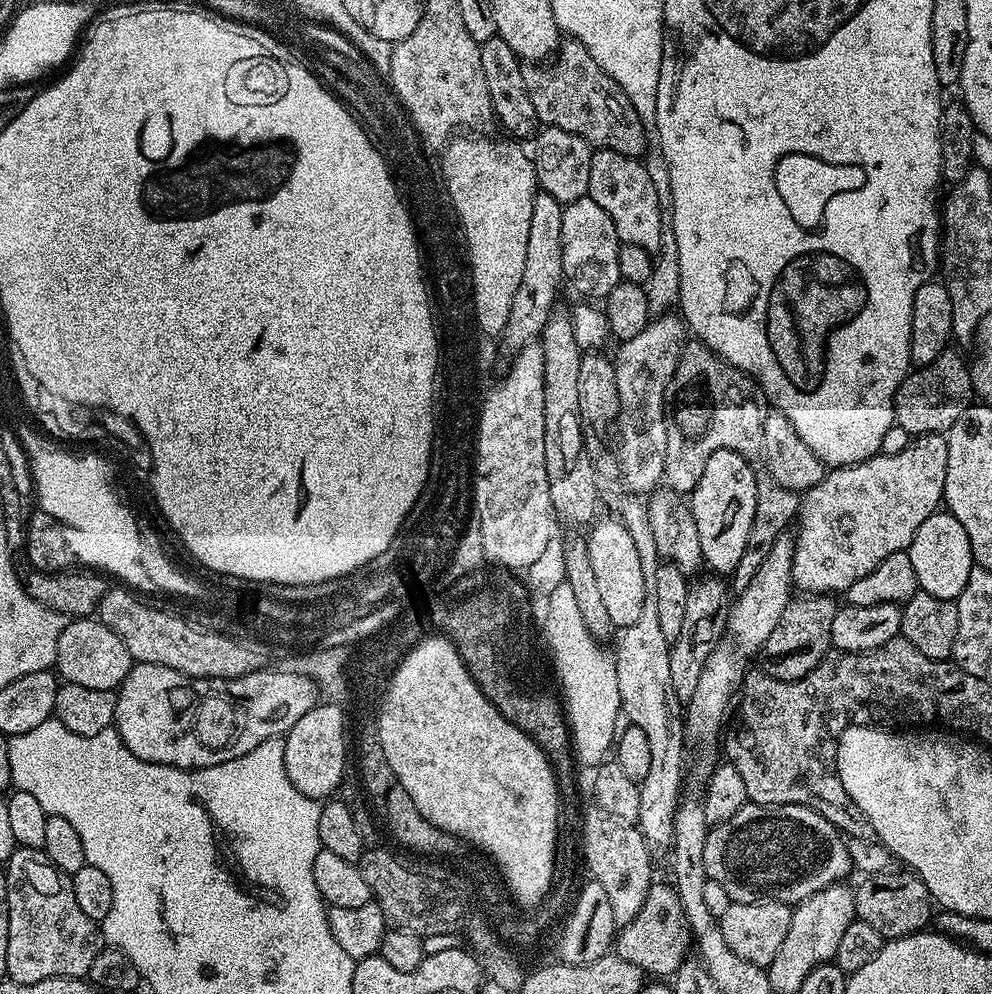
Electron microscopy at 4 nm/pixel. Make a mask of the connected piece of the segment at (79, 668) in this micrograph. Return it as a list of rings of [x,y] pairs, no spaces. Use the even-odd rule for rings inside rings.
[[[72,618],[58,638],[54,668],[61,681],[110,692],[119,689],[126,674],[130,674],[133,663],[130,650],[126,650],[122,638],[118,638],[118,634],[114,634],[114,630],[107,628],[100,619]]]

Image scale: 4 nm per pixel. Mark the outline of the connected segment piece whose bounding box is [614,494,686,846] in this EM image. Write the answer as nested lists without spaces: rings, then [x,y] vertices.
[[[627,494],[620,500],[618,519],[630,534],[642,562],[642,578],[646,582],[646,602],[638,622],[619,629],[615,637],[616,673],[618,674],[618,694],[622,716],[628,724],[638,726],[650,741],[650,774],[646,774],[640,785],[640,818],[638,827],[649,845],[667,845],[672,838],[672,823],[676,817],[676,806],[682,798],[680,787],[684,784],[684,716],[682,701],[674,694],[670,682],[670,641],[663,637],[658,614],[654,610],[654,573],[662,563],[648,525],[648,506],[639,495]]]

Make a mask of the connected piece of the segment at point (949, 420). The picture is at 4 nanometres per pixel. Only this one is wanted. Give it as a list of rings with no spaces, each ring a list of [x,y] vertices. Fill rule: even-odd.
[[[945,350],[934,362],[913,367],[898,386],[892,403],[892,418],[895,427],[906,430],[909,437],[929,436],[935,432],[946,434],[958,414],[973,403],[972,369],[969,361],[963,360],[953,350]]]

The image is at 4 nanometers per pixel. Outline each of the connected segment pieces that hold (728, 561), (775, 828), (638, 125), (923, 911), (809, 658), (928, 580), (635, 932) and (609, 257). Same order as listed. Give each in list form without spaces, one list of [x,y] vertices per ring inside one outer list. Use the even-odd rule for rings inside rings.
[[[734,450],[710,454],[702,478],[698,478],[696,489],[690,493],[690,507],[698,526],[698,542],[702,542],[704,564],[712,567],[709,569],[713,573],[731,574],[745,563],[750,552],[757,502],[756,472],[749,460]]]
[[[744,804],[742,810],[738,810],[738,814],[734,814],[726,822],[709,827],[702,858],[706,862],[708,878],[719,882],[726,889],[726,894],[730,894],[732,901],[738,904],[755,900],[777,900],[795,906],[818,894],[818,890],[847,881],[848,872],[853,871],[852,860],[848,856],[848,840],[840,829],[822,818],[822,814],[806,806],[793,804]]]
[[[568,38],[557,47],[550,62],[528,62],[524,64],[522,79],[526,82],[526,94],[534,102],[534,114],[538,114],[541,125],[557,127],[580,135],[595,150],[605,148],[618,154],[637,158],[648,151],[648,139],[642,118],[630,106],[630,98],[594,62],[590,50],[582,42]]]
[[[893,870],[874,874],[873,876],[861,879],[860,885],[855,885],[856,893],[856,919],[867,922],[869,926],[874,926],[878,934],[882,934],[885,941],[897,940],[903,936],[913,936],[915,932],[925,931],[929,927],[934,916],[934,901],[930,890],[921,882],[919,876],[911,870]]]
[[[800,594],[789,601],[778,626],[771,631],[770,638],[764,644],[763,671],[779,680],[797,680],[810,674],[814,666],[824,661],[832,648],[830,626],[834,626],[834,614],[838,607],[837,601],[832,600],[835,599],[828,594]]]
[[[947,510],[933,512],[914,534],[910,546],[906,550],[910,562],[914,566],[914,574],[918,574],[919,591],[934,594],[934,598],[957,600],[966,590],[966,582],[974,567],[970,538],[966,538],[966,530],[962,530],[962,522],[954,518]]]
[[[654,882],[646,894],[646,902],[642,902],[642,910],[638,910],[638,914],[634,914],[634,918],[619,929],[614,952],[626,962],[634,962],[634,966],[638,966],[649,977],[668,978],[689,959],[688,944],[690,948],[693,940],[675,887],[668,882]]]
[[[585,195],[564,205],[564,213],[562,214],[562,270],[567,287],[572,287],[580,295],[580,298],[587,298],[592,302],[603,301],[604,297],[610,294],[610,290],[614,290],[614,286],[620,284],[620,271],[618,270],[620,246],[618,230],[614,230],[614,221],[610,219],[610,214],[606,214],[606,210],[602,210],[602,206],[598,206],[598,202],[594,202],[588,195]]]

